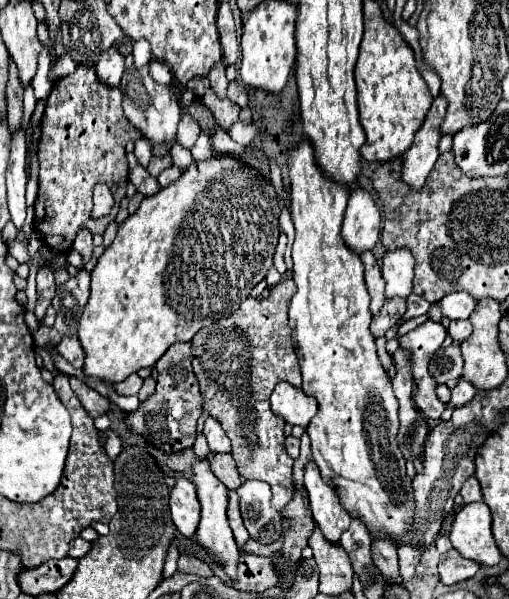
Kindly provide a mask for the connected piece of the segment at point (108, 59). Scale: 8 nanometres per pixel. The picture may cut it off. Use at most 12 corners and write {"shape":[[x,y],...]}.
{"shape":[[116,47],[104,51],[96,63],[98,79],[118,87],[124,57]]}

